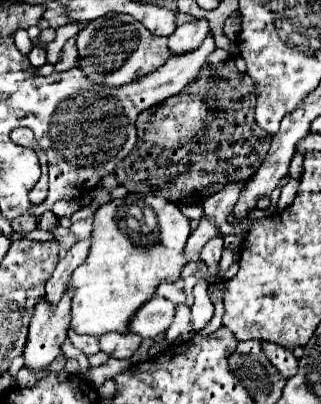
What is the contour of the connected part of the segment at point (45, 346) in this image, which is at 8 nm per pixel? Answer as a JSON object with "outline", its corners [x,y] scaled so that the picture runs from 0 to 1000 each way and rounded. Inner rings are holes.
{"outline":[[[212,718],[174,757],[150,757],[137,738],[112,752],[112,767],[93,792],[87,847],[75,861],[81,911],[131,916],[174,881],[187,881],[187,851],[212,827],[212,787],[218,787],[224,718]]]}

